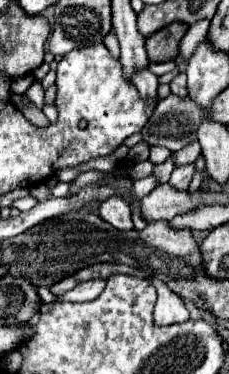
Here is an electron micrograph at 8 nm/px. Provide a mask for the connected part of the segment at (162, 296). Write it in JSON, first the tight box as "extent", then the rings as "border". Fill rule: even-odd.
{"extent":[148,277,188,326],"border":[[[154,277],[148,280],[158,290],[158,302],[156,302],[156,310],[154,310],[154,322],[160,324],[160,326],[166,326],[166,324],[188,320],[188,310],[184,306],[184,300],[178,294],[170,294],[168,288],[160,280],[156,280]]]}

